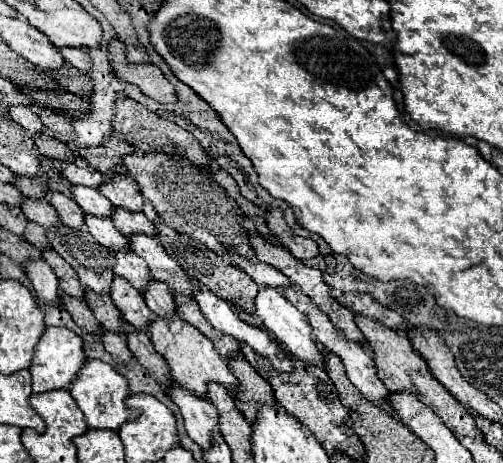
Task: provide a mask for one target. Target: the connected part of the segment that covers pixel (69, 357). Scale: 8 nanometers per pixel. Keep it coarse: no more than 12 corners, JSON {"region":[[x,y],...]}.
{"region":[[47,328],[29,368],[33,392],[67,388],[87,362],[83,338]]}

